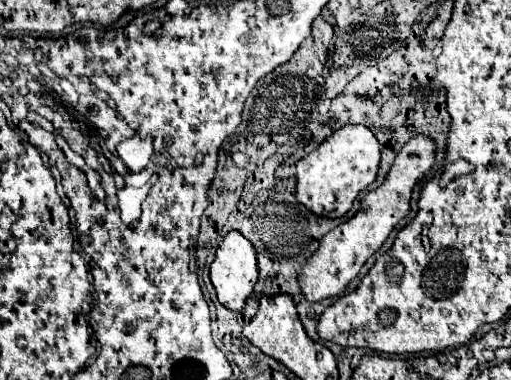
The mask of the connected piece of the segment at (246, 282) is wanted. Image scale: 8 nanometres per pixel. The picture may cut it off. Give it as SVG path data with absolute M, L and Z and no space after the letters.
M230 231L224 241L220 243L216 251L216 259L210 265L210 279L216 289L218 301L228 307L230 311L242 311L246 305L248 295L252 293L256 281L258 281L258 265L256 265L256 253L252 243L238 231Z

